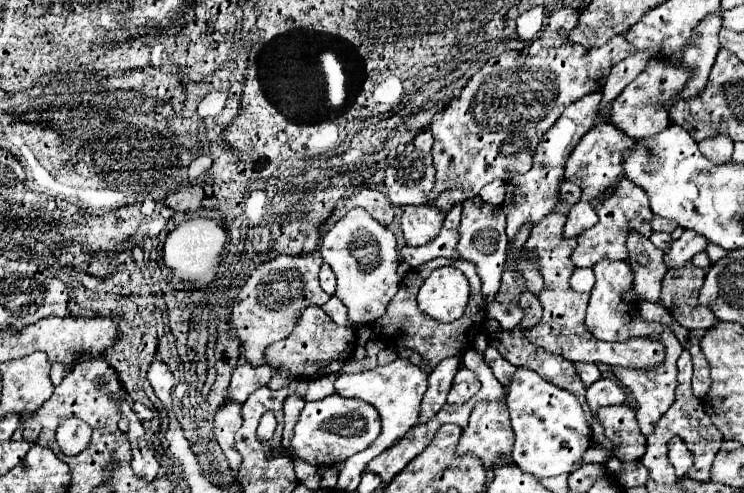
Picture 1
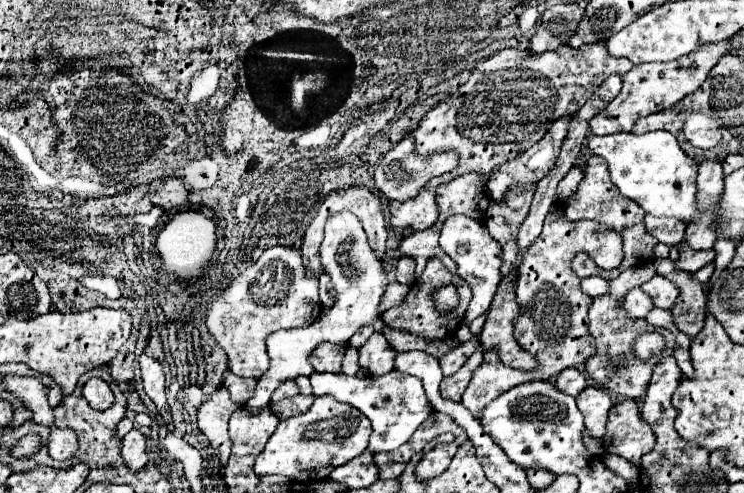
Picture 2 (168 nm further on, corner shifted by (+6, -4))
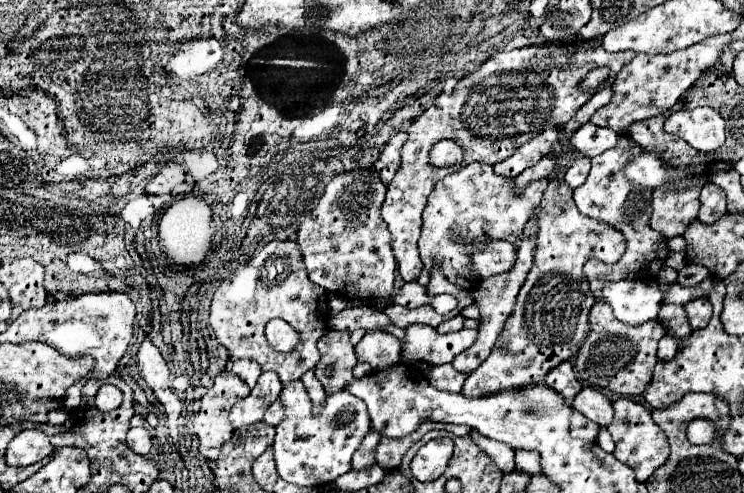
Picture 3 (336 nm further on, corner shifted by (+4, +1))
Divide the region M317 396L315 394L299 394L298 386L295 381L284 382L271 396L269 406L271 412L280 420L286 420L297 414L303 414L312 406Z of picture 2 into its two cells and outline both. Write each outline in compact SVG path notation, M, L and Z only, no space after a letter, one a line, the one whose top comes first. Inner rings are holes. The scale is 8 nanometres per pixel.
M295 381L284 382L276 389L275 394L271 396L271 403L285 401L285 399L292 398L297 394L299 394L299 389Z
M314 393L309 395L297 394L292 398L285 399L285 401L269 403L269 406L271 412L280 420L286 420L286 418L291 418L292 416L306 412L316 398L317 396Z

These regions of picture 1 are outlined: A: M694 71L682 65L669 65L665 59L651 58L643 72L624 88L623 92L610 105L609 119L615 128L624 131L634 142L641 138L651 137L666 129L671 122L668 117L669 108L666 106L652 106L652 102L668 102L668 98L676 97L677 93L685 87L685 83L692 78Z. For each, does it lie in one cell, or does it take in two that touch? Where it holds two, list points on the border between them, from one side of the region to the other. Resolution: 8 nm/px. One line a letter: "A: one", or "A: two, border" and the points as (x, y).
A: one

